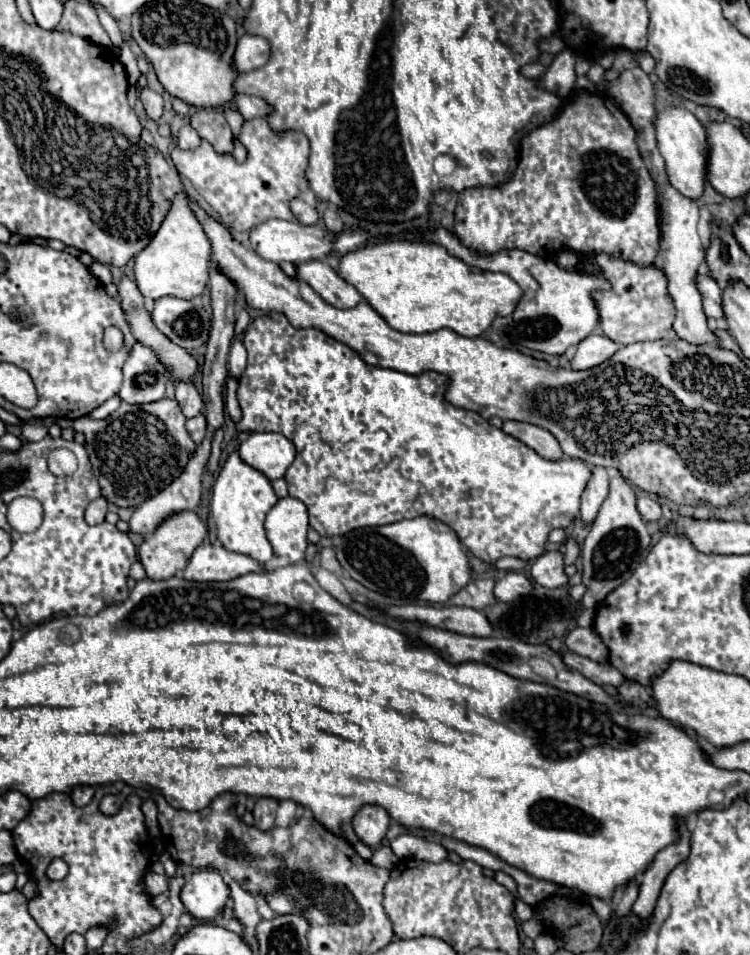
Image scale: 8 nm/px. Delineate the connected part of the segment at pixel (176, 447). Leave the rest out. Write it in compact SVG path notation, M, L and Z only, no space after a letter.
M164 398L150 404L126 404L122 402L116 412L106 420L82 418L42 418L42 424L50 428L58 424L62 430L72 428L86 436L86 452L92 462L94 476L102 488L102 496L116 506L140 506L150 496L156 496L164 486L180 476L188 464L196 444L184 428L184 414L176 400Z

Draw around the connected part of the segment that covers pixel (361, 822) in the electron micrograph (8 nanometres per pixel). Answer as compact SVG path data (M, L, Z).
M366 804L358 810L358 814L352 820L352 828L356 832L356 836L370 848L378 846L382 842L382 838L388 832L390 826L390 814L376 804Z

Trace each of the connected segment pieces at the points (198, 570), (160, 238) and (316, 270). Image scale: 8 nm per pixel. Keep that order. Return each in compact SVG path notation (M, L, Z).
M198 546L184 570L186 580L194 582L214 582L214 580L234 580L248 572L266 570L250 556L228 552L222 546Z
M178 192L172 200L172 206L160 224L158 232L150 244L136 256L134 276L138 290L144 298L156 300L162 296L174 296L190 300L200 296L208 282L208 268L212 262L212 244L206 236L200 220L190 208L190 198L186 192Z
M320 260L298 264L298 278L308 282L328 304L336 308L354 308L364 302L354 286L342 280L334 268Z

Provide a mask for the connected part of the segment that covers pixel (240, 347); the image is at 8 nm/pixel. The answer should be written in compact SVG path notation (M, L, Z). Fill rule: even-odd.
M238 338L233 340L228 356L228 371L234 378L240 378L244 372L248 360L248 354L242 341Z

